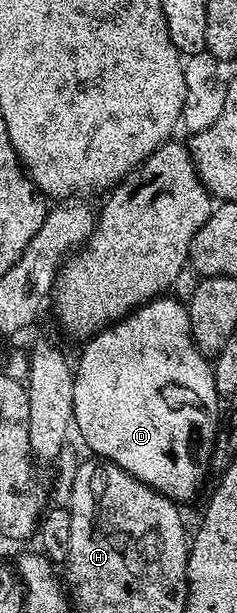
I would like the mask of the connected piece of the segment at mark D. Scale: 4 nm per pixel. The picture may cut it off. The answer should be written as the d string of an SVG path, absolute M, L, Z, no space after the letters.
M172 294L157 296L149 304L141 304L130 313L124 315L121 320L109 323L107 328L101 328L95 336L87 341L84 353L80 356L80 361L75 361L73 378L73 410L72 419L75 427L80 427L80 436L88 443L89 453L95 454L99 459L108 461L109 464L117 464L122 470L126 470L138 482L150 486L155 492L161 492L163 496L177 502L192 500L200 492L200 487L204 484L204 479L210 473L209 460L212 456L212 444L215 442L218 417L221 415L221 393L216 390L214 374L209 357L203 356L192 340L190 332L190 318L186 304Z

